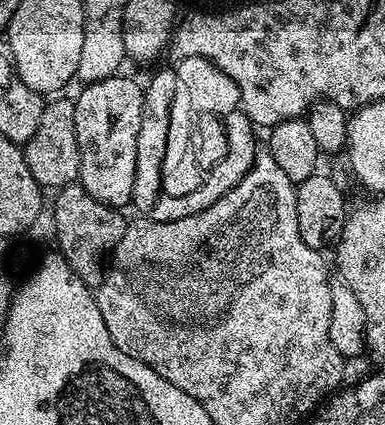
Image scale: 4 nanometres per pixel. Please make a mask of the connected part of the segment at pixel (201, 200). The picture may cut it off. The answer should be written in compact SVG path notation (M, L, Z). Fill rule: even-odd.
M238 110L233 112L233 120L223 120L223 130L225 130L225 153L221 156L221 161L213 169L204 173L202 184L189 194L182 197L171 197L161 194L157 201L147 211L148 219L155 222L175 222L179 218L187 218L191 214L199 214L211 206L227 190L231 190L247 174L247 170L252 166L254 158L259 151L257 140L253 137L255 133L254 124L248 120L244 112Z

